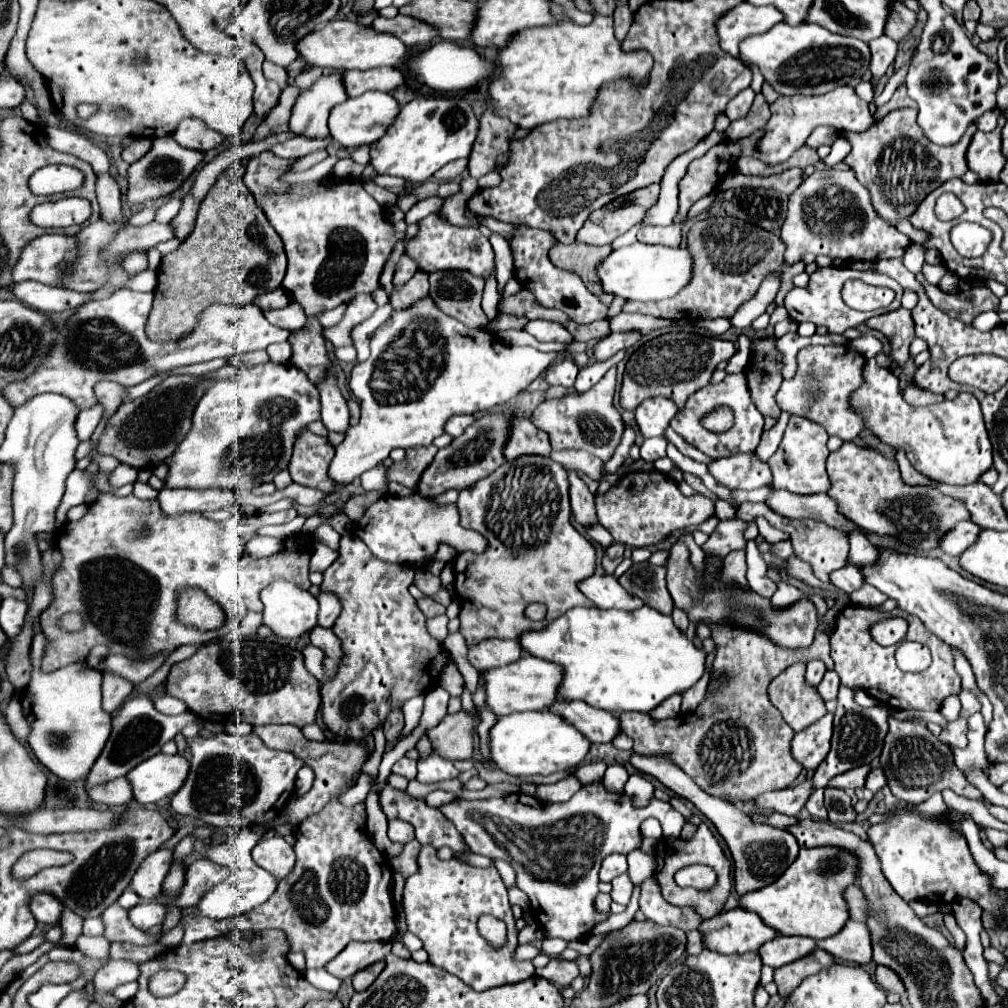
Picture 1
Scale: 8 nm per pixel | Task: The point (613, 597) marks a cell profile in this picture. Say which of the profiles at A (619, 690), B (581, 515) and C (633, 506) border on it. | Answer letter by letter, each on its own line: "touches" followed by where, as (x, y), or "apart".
A: touches (617, 608)
B: apart
C: apart

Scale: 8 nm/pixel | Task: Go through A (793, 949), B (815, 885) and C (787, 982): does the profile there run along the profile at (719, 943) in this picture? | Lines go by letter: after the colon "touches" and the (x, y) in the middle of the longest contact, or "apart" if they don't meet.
A: touches (766, 942)
B: touches (761, 918)
C: apart

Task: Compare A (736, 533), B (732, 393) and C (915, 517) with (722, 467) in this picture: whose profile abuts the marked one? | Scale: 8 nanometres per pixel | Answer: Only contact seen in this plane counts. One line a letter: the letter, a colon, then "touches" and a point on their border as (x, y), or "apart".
A: apart
B: touches (733, 455)
C: apart

